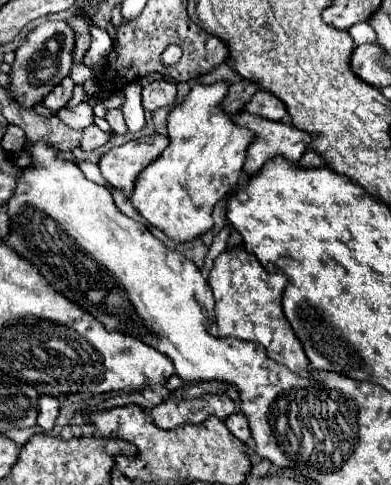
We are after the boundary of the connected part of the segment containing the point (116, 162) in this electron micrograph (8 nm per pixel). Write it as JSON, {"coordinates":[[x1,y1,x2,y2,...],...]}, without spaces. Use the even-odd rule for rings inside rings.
{"coordinates":[[164,134,140,136,128,144,112,148,100,160,102,176,116,188,120,188,126,196,132,194,136,172,156,160,164,148,170,144,170,138]]}

